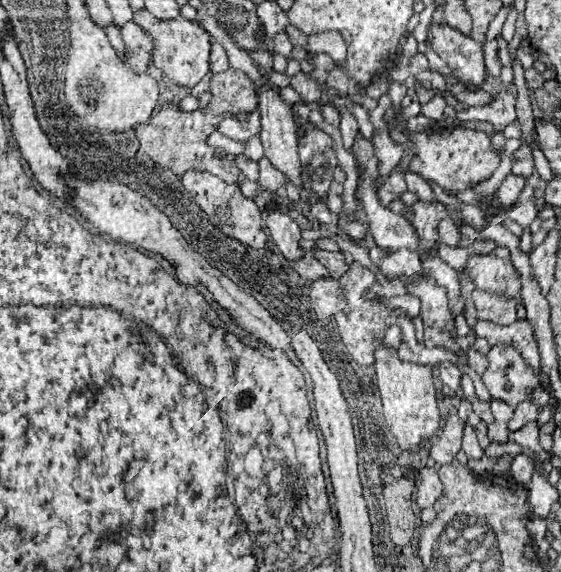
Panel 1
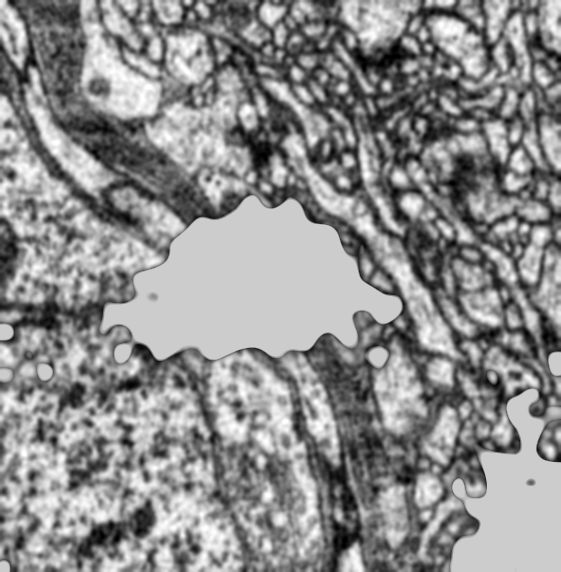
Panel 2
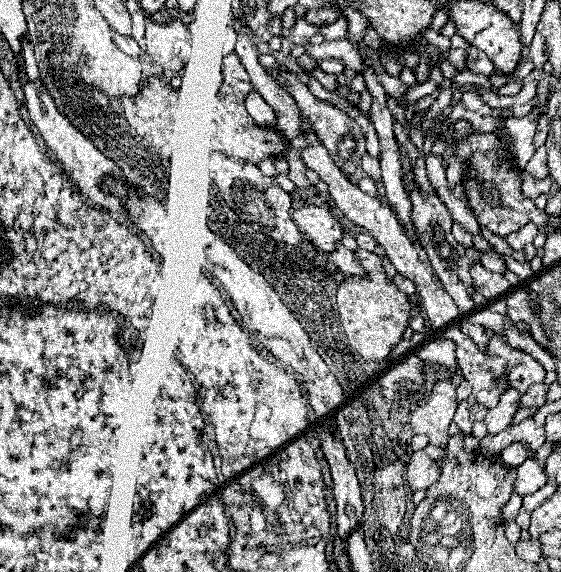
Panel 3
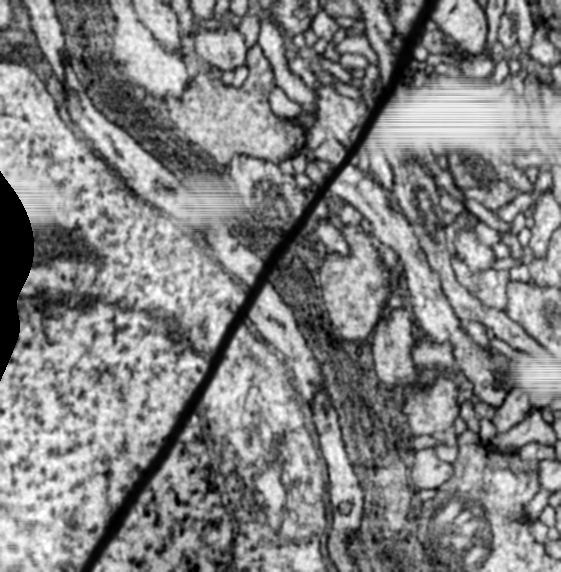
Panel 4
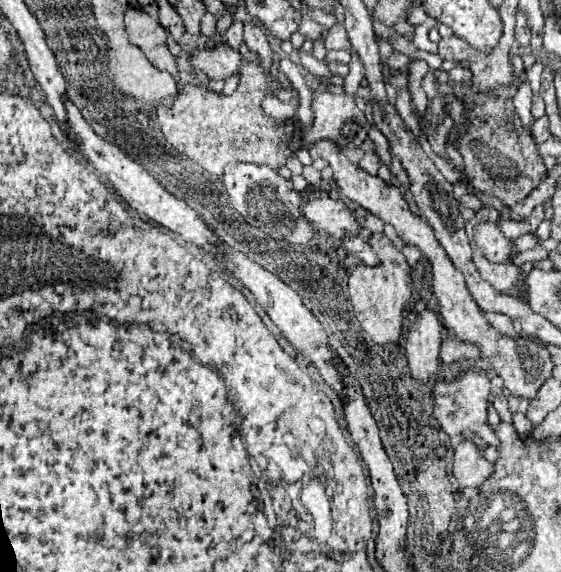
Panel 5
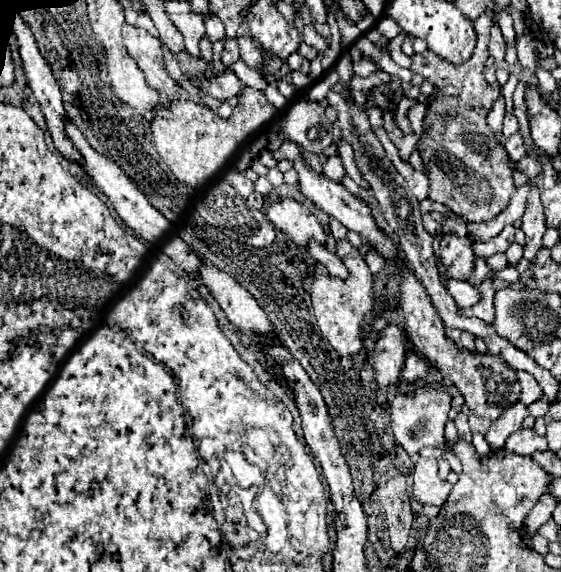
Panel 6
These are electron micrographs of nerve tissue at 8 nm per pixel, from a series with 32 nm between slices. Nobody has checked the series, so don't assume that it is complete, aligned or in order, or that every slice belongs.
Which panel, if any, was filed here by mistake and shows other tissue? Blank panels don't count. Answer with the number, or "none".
none

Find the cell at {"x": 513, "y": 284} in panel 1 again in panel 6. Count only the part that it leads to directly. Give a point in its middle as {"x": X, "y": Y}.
{"x": 455, "y": 253}

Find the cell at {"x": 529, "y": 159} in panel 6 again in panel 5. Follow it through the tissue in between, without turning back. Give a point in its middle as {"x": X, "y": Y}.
{"x": 550, "y": 148}

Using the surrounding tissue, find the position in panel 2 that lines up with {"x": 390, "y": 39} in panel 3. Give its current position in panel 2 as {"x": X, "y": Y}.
{"x": 370, "y": 48}

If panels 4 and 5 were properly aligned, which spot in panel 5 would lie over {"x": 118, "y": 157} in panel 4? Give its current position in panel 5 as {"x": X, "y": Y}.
{"x": 110, "y": 173}

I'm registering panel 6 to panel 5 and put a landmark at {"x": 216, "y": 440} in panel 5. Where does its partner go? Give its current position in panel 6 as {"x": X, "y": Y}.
{"x": 167, "y": 438}

